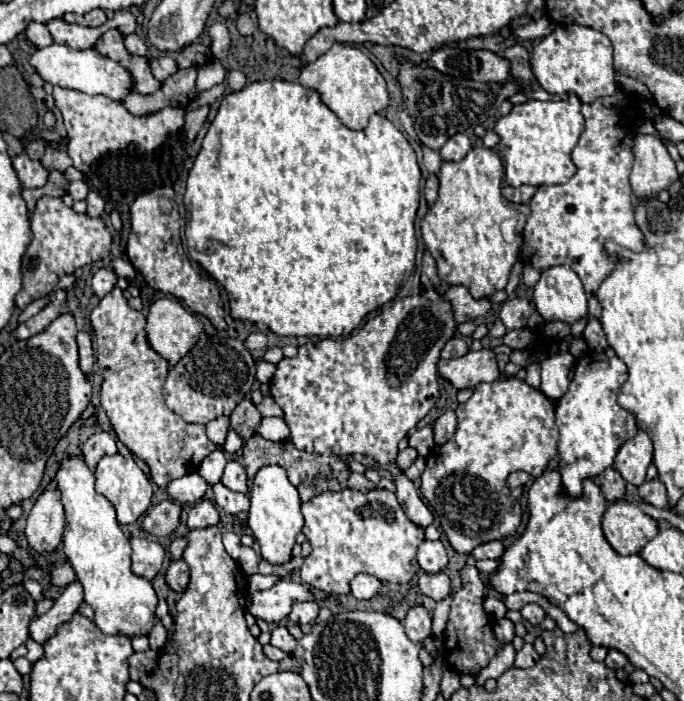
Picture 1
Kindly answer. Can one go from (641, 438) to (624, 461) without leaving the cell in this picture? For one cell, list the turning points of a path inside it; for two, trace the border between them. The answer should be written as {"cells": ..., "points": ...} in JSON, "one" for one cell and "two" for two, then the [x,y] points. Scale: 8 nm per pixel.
{"cells":"one","points":[[636,451],[627,446],[624,452]]}

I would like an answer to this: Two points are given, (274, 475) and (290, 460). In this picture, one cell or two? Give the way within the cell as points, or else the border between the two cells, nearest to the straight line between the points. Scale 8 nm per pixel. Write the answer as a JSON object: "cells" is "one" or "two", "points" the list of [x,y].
{"cells":"two","points":[[249,492],[252,490],[252,481],[254,481],[257,472],[263,466],[279,465],[285,469],[289,482],[299,491],[302,503]]}

